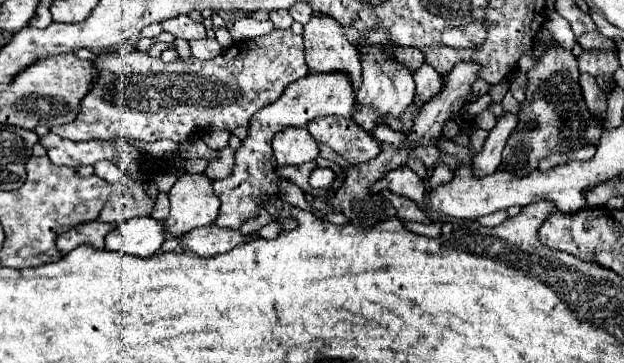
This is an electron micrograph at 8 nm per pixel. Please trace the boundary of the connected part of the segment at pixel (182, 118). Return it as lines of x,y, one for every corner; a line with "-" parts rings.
273,30
271,34
237,42
227,52
219,54
211,60
181,60
177,58
171,64
163,64
161,58
151,58
147,52
131,52
131,54
117,54
109,52
101,60
95,60
99,66
99,78
93,84
93,90
83,98
81,110
71,124
51,128
53,134
69,140
91,140
93,134
97,140
111,140
111,138
133,138
143,142
155,142
161,138
169,138
173,142
187,142
191,134
197,130
233,130
237,126
247,128
251,116
265,108
267,104
275,102
285,86
291,82
305,78
309,68
303,60
303,38
293,34
291,30

